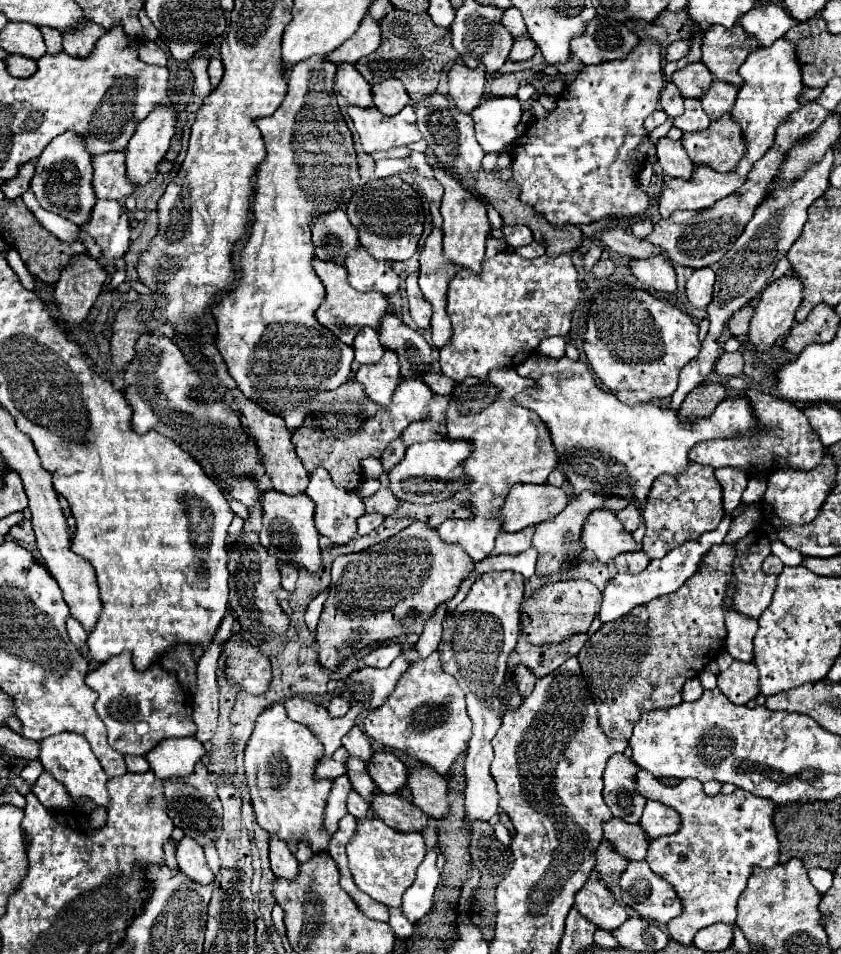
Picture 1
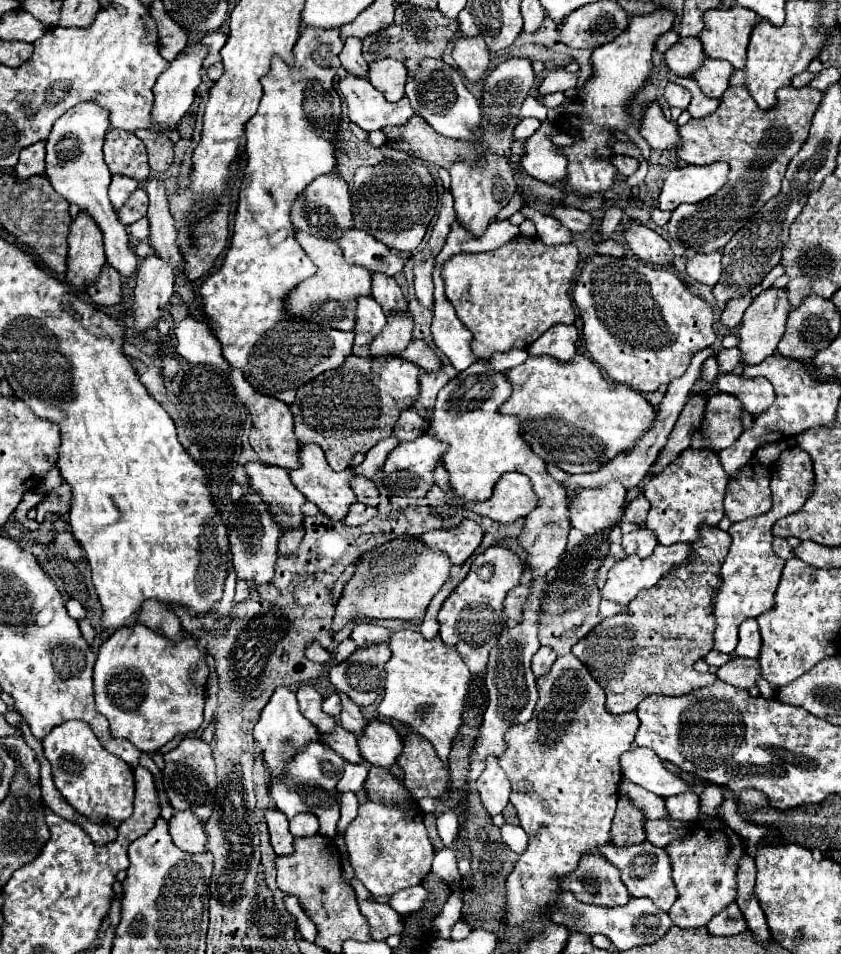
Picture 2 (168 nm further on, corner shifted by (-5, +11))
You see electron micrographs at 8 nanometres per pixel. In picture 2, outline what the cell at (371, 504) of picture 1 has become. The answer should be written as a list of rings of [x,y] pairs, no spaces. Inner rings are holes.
[[[353,476],[351,488],[357,494],[357,500],[361,504],[367,504],[367,506],[377,506],[379,504],[379,488],[373,480],[363,478],[363,476]]]

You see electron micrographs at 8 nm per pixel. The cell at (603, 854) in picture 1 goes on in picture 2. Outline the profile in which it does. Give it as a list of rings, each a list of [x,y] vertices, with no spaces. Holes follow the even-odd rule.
[[[619,796],[617,814],[611,826],[613,846],[633,846],[637,842],[643,842],[645,840],[643,822],[645,822],[645,816],[639,810],[635,810],[625,796]]]

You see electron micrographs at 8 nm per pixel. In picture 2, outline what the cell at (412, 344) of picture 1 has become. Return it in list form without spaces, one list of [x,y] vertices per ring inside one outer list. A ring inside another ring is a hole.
[[[377,272],[373,274],[373,298],[381,304],[385,314],[407,312],[407,300],[401,294],[399,284],[391,276],[377,274]]]

